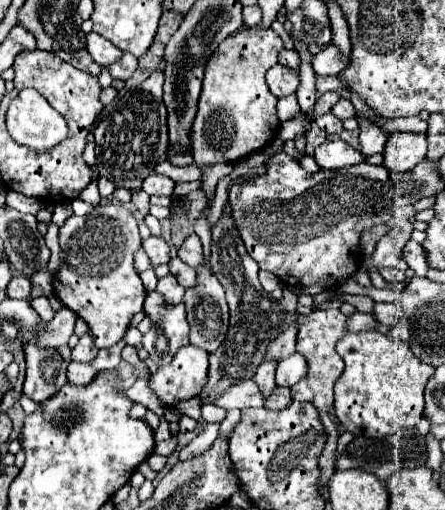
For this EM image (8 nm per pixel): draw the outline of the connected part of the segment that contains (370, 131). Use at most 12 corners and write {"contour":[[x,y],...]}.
{"contour":[[364,118],[360,122],[360,152],[368,158],[382,152],[386,134]]}

